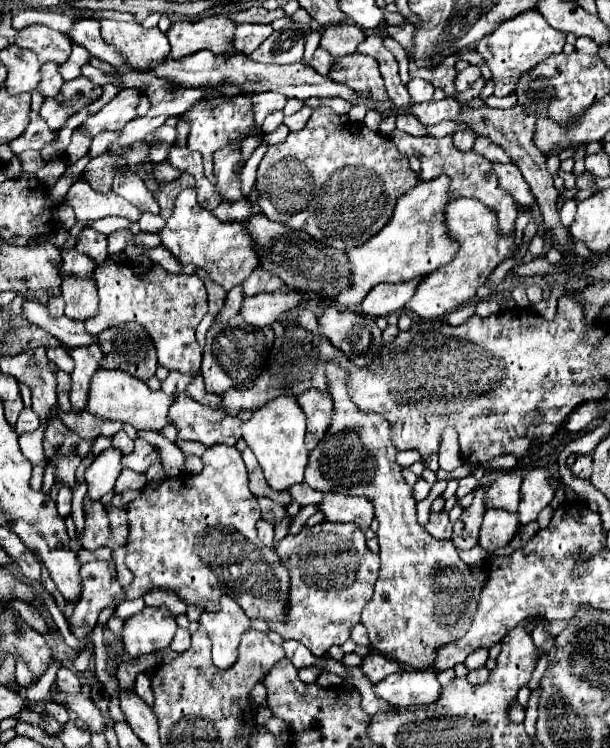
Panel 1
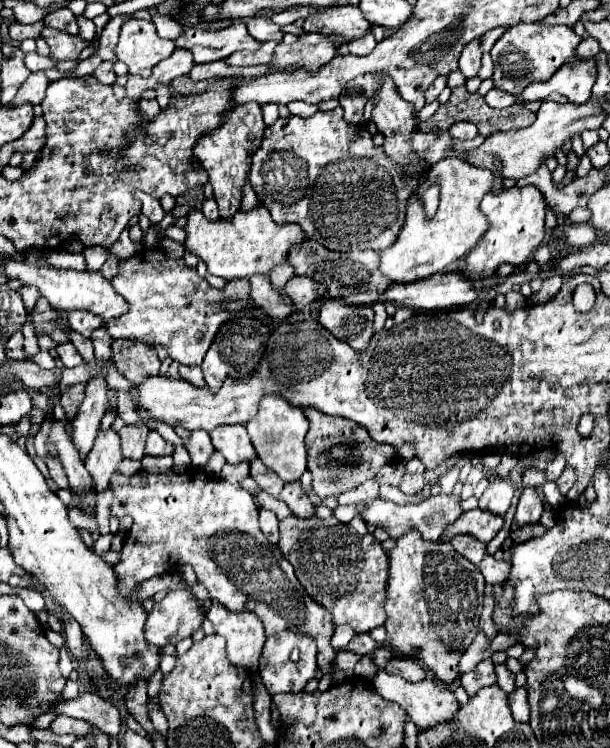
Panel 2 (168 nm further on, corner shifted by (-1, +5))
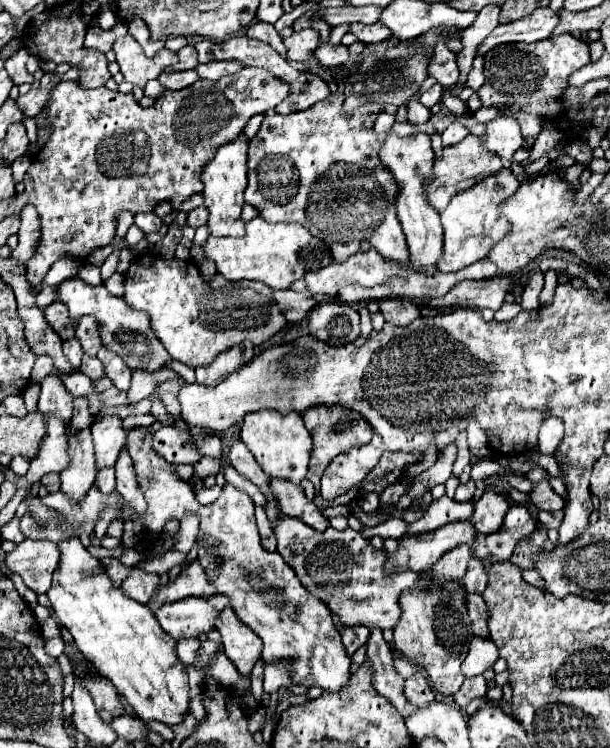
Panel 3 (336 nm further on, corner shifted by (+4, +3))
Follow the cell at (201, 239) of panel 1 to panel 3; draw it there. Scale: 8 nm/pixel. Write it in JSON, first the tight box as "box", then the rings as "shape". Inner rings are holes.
{"box":[205,216,333,290],"shape":[[[257,216],[245,224],[245,230],[247,236],[243,238],[209,236],[209,240],[205,242],[205,256],[215,260],[217,272],[227,280],[259,280],[273,290],[287,290],[305,272],[321,270],[333,262],[329,246],[323,240],[311,236],[311,232],[299,224],[269,224],[267,220]]]}

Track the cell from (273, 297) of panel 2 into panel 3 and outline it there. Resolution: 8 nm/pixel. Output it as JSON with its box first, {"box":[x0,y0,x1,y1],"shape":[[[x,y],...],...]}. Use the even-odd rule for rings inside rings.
{"box":[275,290,337,322],"shape":[[[277,290],[275,294],[275,302],[281,306],[287,322],[301,322],[307,312],[321,302],[333,303],[337,300],[336,297],[330,297],[326,294],[312,294],[310,291],[293,292],[293,290]]]}

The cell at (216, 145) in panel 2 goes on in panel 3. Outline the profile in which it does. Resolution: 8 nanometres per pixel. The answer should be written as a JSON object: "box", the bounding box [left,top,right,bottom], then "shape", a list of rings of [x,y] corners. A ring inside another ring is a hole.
{"box":[201,134,247,236],"shape":[[[241,134],[235,142],[229,142],[221,146],[213,158],[213,162],[203,170],[201,182],[205,184],[203,188],[203,198],[205,198],[205,208],[209,210],[209,232],[211,236],[245,236],[245,228],[241,222],[241,208],[245,204],[243,200],[243,190],[247,186],[247,138]]]}

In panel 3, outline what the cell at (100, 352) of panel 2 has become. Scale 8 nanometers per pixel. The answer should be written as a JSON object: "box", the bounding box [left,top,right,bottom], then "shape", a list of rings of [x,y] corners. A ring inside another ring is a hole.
{"box":[97,346,133,392],"shape":[[[105,346],[99,350],[97,358],[103,362],[103,372],[105,372],[105,376],[107,376],[119,390],[127,392],[133,373],[127,364],[125,364],[115,352],[107,350]]]}

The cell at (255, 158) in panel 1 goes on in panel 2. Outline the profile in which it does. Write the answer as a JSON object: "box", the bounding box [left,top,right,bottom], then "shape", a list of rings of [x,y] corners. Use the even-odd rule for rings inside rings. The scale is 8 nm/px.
{"box":[240,180,258,210],"shape":[[[246,180],[244,184],[244,190],[242,190],[242,200],[240,200],[240,208],[248,210],[248,208],[254,208],[258,204],[258,198],[256,198],[256,192],[252,190],[252,184]]]}

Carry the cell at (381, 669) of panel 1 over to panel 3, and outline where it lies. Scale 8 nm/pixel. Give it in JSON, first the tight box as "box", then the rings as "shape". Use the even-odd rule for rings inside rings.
{"box":[405,672,435,706],"shape":[[[419,672],[413,678],[405,680],[405,694],[415,706],[429,706],[431,702],[435,702],[433,688]]]}

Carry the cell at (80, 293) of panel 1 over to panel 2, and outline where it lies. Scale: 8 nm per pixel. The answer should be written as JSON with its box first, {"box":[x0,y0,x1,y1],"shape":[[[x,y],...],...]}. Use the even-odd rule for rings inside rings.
{"box":[68,310,102,338],"shape":[[[86,310],[68,312],[68,324],[70,324],[70,328],[80,332],[86,338],[90,338],[92,330],[98,328],[100,322],[102,322],[102,318],[98,314],[92,314],[92,312],[86,312]]]}

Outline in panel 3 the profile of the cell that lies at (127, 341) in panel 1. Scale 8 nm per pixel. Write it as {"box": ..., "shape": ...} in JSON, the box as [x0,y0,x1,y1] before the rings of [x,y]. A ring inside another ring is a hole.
{"box":[154,378,185,418],"shape":[[[175,378],[175,380],[164,382],[154,391],[154,394],[159,395],[159,398],[163,400],[167,412],[169,412],[171,416],[175,416],[175,418],[181,414],[181,406],[179,400],[177,400],[177,392],[179,392],[179,388],[181,388],[183,384],[185,384],[183,378]]]}

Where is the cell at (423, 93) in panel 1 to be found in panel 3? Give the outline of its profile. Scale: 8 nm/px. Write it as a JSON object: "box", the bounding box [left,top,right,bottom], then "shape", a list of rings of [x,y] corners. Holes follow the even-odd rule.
{"box":[419,84,443,108],"shape":[[[435,84],[433,88],[425,90],[425,92],[421,94],[421,98],[419,98],[419,100],[421,100],[421,104],[423,104],[423,106],[427,106],[427,108],[433,108],[433,106],[439,102],[441,94],[443,94],[443,86]]]}

